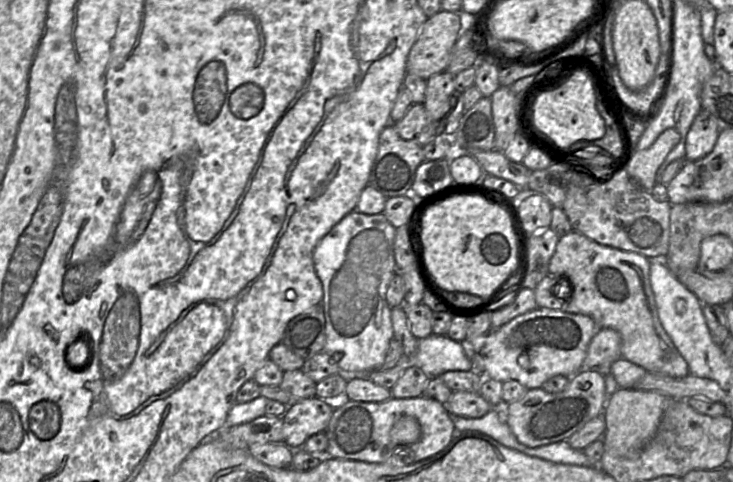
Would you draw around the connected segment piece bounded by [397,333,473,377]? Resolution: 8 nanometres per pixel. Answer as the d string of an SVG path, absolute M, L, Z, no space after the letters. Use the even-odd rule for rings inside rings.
M431 334L418 339L418 348L414 355L403 356L397 365L404 369L417 366L429 377L441 376L447 371L470 371L473 363L466 355L460 342L452 340L447 335Z

